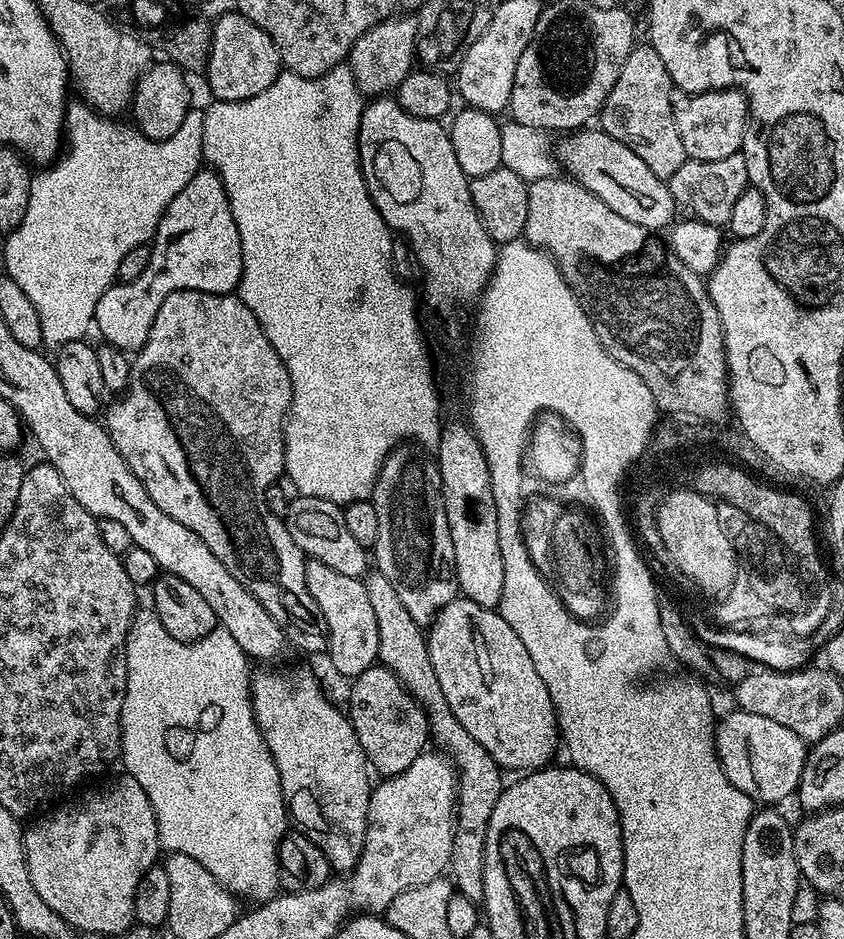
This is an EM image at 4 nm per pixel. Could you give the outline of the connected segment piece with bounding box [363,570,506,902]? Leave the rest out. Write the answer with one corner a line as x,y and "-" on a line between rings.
372,570
363,577
366,595
374,610
374,618
378,622
378,660
385,668
389,668
402,682
408,693
424,707
428,715
428,735
431,743
443,755
452,761
456,770
458,787
456,789
456,833
452,843
450,876
454,888
459,895
475,902
484,899
484,843
486,842
486,826
490,826
490,814
494,814
494,802
498,802
500,793
506,787
500,765
486,754
470,734
466,734
466,726
454,718
454,710
450,710
450,702
446,702
446,694
442,694
442,686
438,682
438,674
434,674
434,662
430,662
428,637
425,629
410,618
402,598
390,586
390,578
378,570

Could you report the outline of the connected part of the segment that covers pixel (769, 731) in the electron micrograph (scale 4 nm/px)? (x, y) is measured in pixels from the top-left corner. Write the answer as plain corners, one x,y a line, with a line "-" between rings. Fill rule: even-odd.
732,710
729,716
722,716
717,723
716,753
726,778
734,782
742,794
761,805
776,806
779,800
799,789
806,741
798,738
794,730
786,730
786,726
770,722
770,718
762,718
762,714

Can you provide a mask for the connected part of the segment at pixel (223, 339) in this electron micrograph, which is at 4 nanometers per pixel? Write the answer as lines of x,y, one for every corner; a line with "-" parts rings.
184,288
180,292
170,294
166,298
166,302
162,302
162,306
150,326
148,340
140,347
139,352
135,353
127,388
119,398
113,400
116,401
109,406
108,413
106,413
107,408
103,413
102,423
108,429
118,454
122,454
122,458
128,463
130,470
142,482
146,494
150,494
150,498
154,498
154,506
158,506
158,510
170,514
170,518
182,522
182,526
194,530
198,534
198,538
202,538
202,542
206,542
206,546
210,546
210,551
216,555
218,562
222,562
222,566
226,566
226,570
230,570
230,574
234,574
234,578
238,578
252,591
254,598
258,598
258,602
262,602
262,606
266,606
268,613
277,620
281,628
286,630
291,639
293,636
300,643
302,651
323,653
326,648
326,629
322,614
318,610
318,602
314,602
314,598
306,586
305,554
294,542
294,538
290,538
283,519
275,517
267,509
267,502
264,500
267,488
275,485
279,477
285,475
284,426
288,418
288,407
292,404
290,374
286,370
282,358
274,350
274,346
270,346
258,318
254,318
252,311
240,301
239,295
225,294
221,291
199,292
197,288

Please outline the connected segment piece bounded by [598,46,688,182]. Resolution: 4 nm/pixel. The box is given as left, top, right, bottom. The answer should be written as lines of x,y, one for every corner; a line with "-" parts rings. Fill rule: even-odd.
651,46
640,47
633,47
622,66
622,74
618,74
618,82
614,82
606,102
600,107
599,127
610,134
610,138
630,146
630,150
634,150
634,154
638,154
638,158
642,158
660,180
667,182
688,155
682,146
682,138
678,138
678,126
674,126
674,85
670,74

